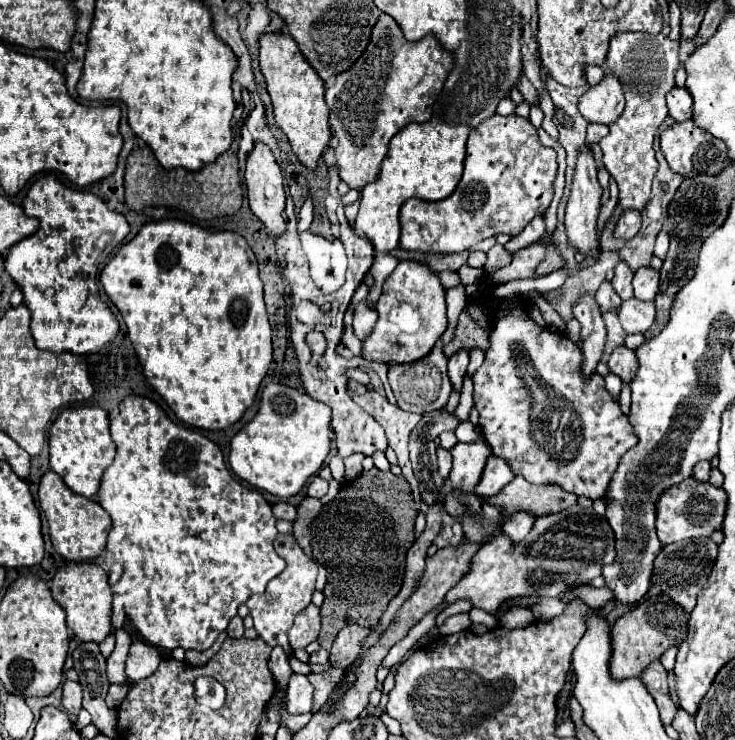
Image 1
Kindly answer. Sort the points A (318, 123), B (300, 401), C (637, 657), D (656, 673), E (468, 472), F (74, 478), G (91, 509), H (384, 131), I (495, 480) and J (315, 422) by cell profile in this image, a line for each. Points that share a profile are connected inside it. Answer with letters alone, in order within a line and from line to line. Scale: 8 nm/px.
A
B J
C
D
E
F
G
H
I

